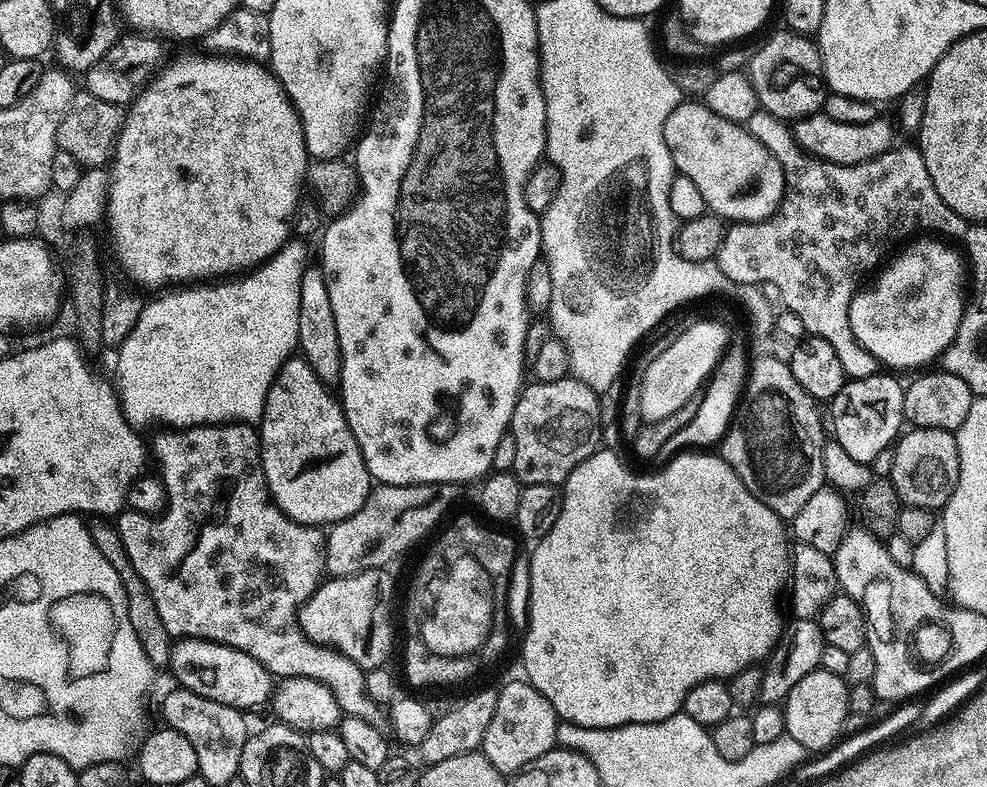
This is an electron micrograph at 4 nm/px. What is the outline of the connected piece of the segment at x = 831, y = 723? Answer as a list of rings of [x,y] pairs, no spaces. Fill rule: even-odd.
[[[823,670],[806,674],[806,678],[802,678],[802,682],[798,682],[798,686],[794,686],[782,702],[786,718],[786,735],[794,738],[794,742],[803,746],[808,754],[820,754],[833,747],[841,739],[840,731],[843,730],[844,723],[850,719],[849,689],[845,677],[838,674],[830,674]]]

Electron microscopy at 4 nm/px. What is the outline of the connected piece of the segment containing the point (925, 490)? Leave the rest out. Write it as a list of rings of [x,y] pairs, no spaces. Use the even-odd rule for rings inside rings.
[[[912,426],[895,441],[894,447],[896,453],[890,479],[901,505],[943,510],[960,477],[960,455],[955,435],[946,429]]]

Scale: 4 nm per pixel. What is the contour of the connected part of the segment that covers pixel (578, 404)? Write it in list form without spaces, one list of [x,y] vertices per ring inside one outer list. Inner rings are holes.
[[[575,378],[529,383],[514,406],[510,431],[514,434],[512,472],[521,485],[563,485],[574,466],[601,447],[598,393]]]

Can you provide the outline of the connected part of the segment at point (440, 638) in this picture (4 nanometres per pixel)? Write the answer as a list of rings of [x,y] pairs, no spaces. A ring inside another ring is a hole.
[[[464,560],[452,572],[444,594],[437,596],[431,605],[432,617],[419,625],[418,634],[434,654],[443,656],[471,656],[479,653],[484,643],[493,635],[495,598],[492,594],[491,578],[476,561]]]

